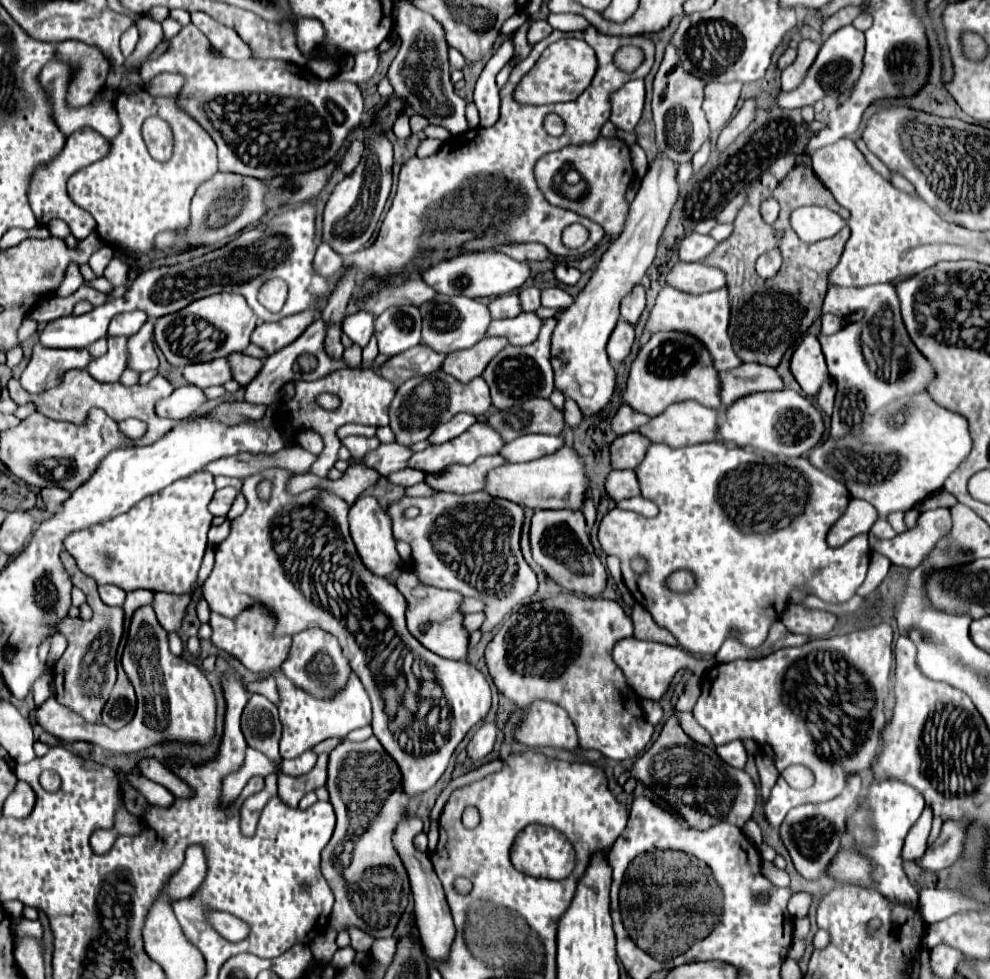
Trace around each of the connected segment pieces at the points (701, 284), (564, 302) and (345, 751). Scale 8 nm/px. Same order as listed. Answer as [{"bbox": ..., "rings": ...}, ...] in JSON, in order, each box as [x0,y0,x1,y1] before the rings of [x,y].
[{"bbox":[665,262,725,294],"rings":[[[679,262],[669,270],[665,282],[687,294],[705,294],[723,288],[725,274],[719,268],[709,268],[701,262]]]},{"bbox":[541,286,573,308],"rings":[[[553,286],[541,290],[541,304],[547,308],[569,308],[569,304],[573,304],[573,298],[565,290]]]},{"bbox":[311,736,409,960],"rings":[[[375,736],[367,738],[365,742],[351,742],[351,740],[341,740],[329,754],[329,778],[327,778],[327,790],[331,796],[331,804],[337,814],[337,826],[333,832],[331,842],[325,846],[321,854],[321,872],[335,896],[333,912],[329,918],[329,928],[327,932],[311,944],[311,950],[315,954],[315,960],[331,960],[333,958],[333,944],[335,938],[341,930],[349,928],[359,928],[367,932],[373,938],[389,938],[393,936],[393,930],[405,912],[409,904],[409,876],[405,872],[405,866],[391,842],[391,836],[395,832],[397,822],[401,820],[403,812],[409,810],[409,796],[401,788],[401,772],[393,758],[385,752],[385,748],[379,744]]]}]

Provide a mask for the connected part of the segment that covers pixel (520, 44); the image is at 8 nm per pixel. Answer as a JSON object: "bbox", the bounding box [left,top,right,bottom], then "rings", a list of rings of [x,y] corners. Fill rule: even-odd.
{"bbox":[515,24,531,62],"rings":[[[523,24],[517,32],[515,32],[515,56],[517,56],[517,62],[521,62],[525,56],[529,56],[529,52],[531,52],[531,46],[527,46],[527,38],[525,38],[525,34],[527,34],[527,26]]]}

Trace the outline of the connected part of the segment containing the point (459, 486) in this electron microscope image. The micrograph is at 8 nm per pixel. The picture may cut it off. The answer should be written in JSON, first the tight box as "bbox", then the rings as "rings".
{"bbox":[425,454,505,494],"rings":[[[495,454],[495,456],[481,456],[469,466],[461,464],[451,464],[445,468],[445,472],[439,472],[437,476],[425,474],[425,484],[431,486],[433,490],[441,492],[453,492],[453,494],[469,494],[483,490],[485,486],[485,476],[491,468],[497,468],[505,464],[505,460]]]}

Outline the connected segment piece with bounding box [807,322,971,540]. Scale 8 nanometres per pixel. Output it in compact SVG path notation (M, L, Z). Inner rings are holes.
M849 322L849 324L845 326L845 328L841 328L841 332L835 332L833 336L821 336L821 334L819 334L819 342L821 342L821 348L823 348L823 354L825 354L825 360L827 360L827 368L829 368L829 374L831 374L831 378L833 378L833 382L835 382L835 386L837 386L837 396L835 396L835 410L833 410L833 418L831 418L831 432L829 432L829 438L827 438L827 440L825 440L825 442L823 442L821 446L817 446L817 448L813 448L813 450L809 452L809 456L807 456L807 458L809 458L809 462L811 462L811 464L813 464L815 468L819 468L821 472L825 472L825 474L829 474L829 476L833 476L833 478L835 478L837 482L841 482L841 484L845 484L845 488L849 488L849 492L851 492L851 496L853 496L853 498L861 498L861 500L867 500L867 502L871 502L871 504L873 504L873 506L875 506L875 508L877 509L878 513L881 514L881 518L877 520L877 524L875 524L875 526L872 526L871 532L873 532L873 536L877 536L877 540L889 540L889 538L893 538L893 536L895 536L897 532L895 532L895 530L893 530L893 528L891 528L891 526L889 526L889 524L885 522L885 516L887 516L889 512L897 512L897 511L907 512L908 510L911 510L911 508L913 508L915 504L919 504L921 500L925 500L925 498L927 498L929 494L933 494L933 492L937 492L937 490L941 490L941 488L943 488L943 482L947 480L947 476L949 476L949 474L951 474L951 472L953 472L953 470L955 470L955 468L957 468L957 466L961 464L961 460L963 460L963 458L965 458L965 456L969 454L969 450L971 450L971 436L969 436L969 428L967 428L967 420L965 420L963 416L959 416L959 414L955 414L955 412L949 412L949 410L945 410L945 408L941 408L939 404L933 404L933 400L929 398L929 394L927 394L927 390L925 390L925 388L927 388L927 384L931 382L931 376L933 376L933 368L931 368L931 366L929 366L929 362L927 362L927 360L925 360L925 358L923 358L923 356L919 354L919 350L917 350L917 348L913 346L913 342L911 342L911 340L909 340L909 336L907 336L907 330L905 330L905 342L901 342L901 346L903 346L903 348L907 350L907 354L905 354L905 364L903 364L903 372L901 372L901 376L899 376L899 380L897 380L897 382L883 382L883 380L879 380L879 378L877 378L877 376L875 376L875 374L873 374L873 372L869 370L869 366L867 366L867 362L865 362L865 356L863 356L863 348L861 348L861 342L859 342L859 338L861 338L861 322ZM851 392L853 392L853 394L863 394L863 404L865 404L865 410L863 410L863 408L861 408L859 404L855 406L855 402L853 402L853 400L857 400L857 398L851 398ZM851 402L853 402L853 404L851 404ZM845 404L851 404L851 414L861 414L861 412L863 412L863 416L861 416L861 424L855 424L855 426L849 426L849 424L847 424L847 422L843 420L843 416L841 416L841 412L843 412L843 408L845 408Z

